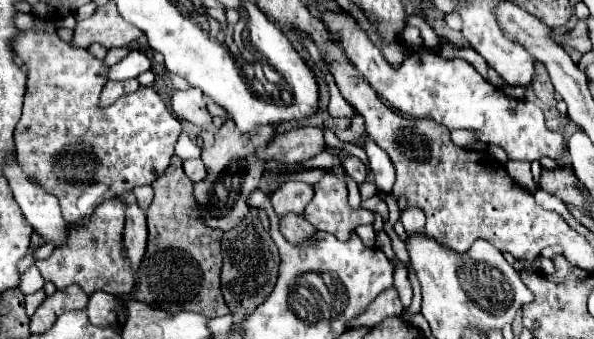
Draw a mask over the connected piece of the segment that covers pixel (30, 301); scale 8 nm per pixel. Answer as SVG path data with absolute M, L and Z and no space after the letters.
M43 289L37 291L37 293L33 293L33 295L27 295L27 297L25 297L25 307L27 307L27 315L29 315L29 317L35 313L35 309L41 305L41 301L43 301L45 297L47 297L47 295L45 295Z

